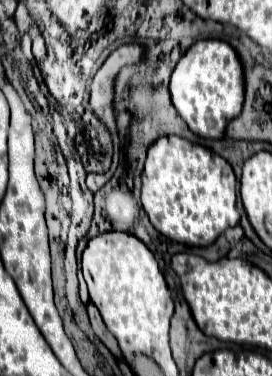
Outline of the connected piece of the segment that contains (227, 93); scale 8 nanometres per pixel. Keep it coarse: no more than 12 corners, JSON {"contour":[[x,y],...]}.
{"contour":[[222,40],[192,44],[170,96],[200,138],[222,138],[244,76]]}

